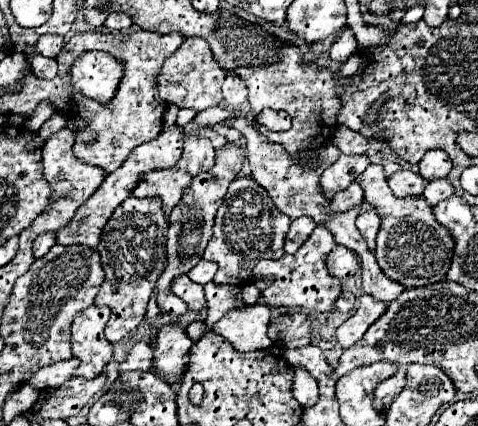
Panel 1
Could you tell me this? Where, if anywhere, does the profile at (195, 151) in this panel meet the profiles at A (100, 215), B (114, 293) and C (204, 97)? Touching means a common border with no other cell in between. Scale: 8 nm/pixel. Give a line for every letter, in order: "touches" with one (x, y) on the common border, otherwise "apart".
A: touches (161, 168)
B: touches (153, 197)
C: apart

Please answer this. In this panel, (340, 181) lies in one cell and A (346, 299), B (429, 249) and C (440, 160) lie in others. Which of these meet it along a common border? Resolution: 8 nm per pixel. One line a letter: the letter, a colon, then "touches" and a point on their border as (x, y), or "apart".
A: apart
B: touches (362, 172)
C: apart

